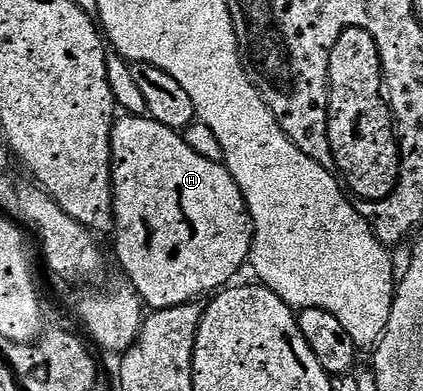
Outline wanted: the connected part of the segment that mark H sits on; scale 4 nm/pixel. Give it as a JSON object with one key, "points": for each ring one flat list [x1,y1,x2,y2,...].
{"points":[[122,114,114,121,112,130,112,142,110,143,110,183,114,186,114,226,113,231,118,232,118,260,126,271,125,279,131,288,137,292,143,305,147,309,157,310,171,308,181,304,189,304,197,301,198,296,205,292,217,293,227,287,230,280,243,267,247,267,254,241,254,223,250,217,248,206,244,202,244,194,240,194,240,186,232,178,232,174,226,169,225,163,217,164,208,162,208,158,200,158,192,146,188,146,185,135,179,134,175,129,164,126,160,122,150,119,149,115]]}

